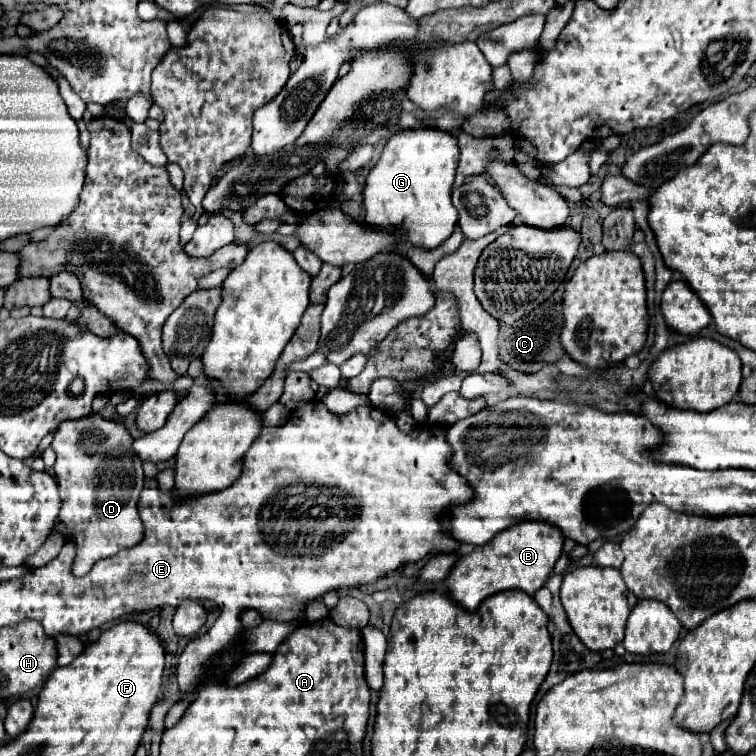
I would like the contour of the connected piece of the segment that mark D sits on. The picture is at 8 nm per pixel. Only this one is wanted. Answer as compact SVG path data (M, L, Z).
M66 420L58 426L54 440L52 440L52 450L56 452L56 464L54 464L54 478L60 490L60 522L66 526L68 538L76 544L76 558L72 564L72 574L84 576L90 572L90 568L102 560L108 558L124 548L130 548L138 544L144 538L144 526L138 516L138 496L142 492L142 482L144 482L144 472L142 472L142 462L136 456L132 448L132 438L126 432L124 424L120 422L104 422L106 430L96 430L96 452L86 452L94 440L90 434L86 434L90 424L88 420Z

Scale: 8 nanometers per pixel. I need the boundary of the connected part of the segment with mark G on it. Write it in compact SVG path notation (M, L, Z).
M434 128L396 132L384 146L380 160L374 164L374 168L366 176L366 184L364 184L364 192L362 192L362 196L364 196L362 224L368 228L394 232L396 236L402 238L402 240L398 240L400 246L406 242L416 248L434 250L444 240L448 240L458 222L458 210L450 202L454 174L456 174L456 166L458 166L458 158L460 158L460 150L458 150L456 142L458 142L456 136L442 132L442 130L434 130Z

